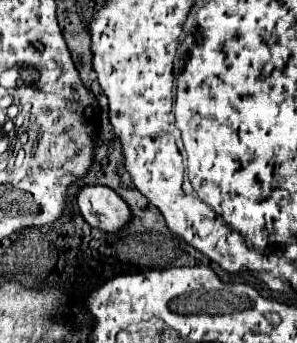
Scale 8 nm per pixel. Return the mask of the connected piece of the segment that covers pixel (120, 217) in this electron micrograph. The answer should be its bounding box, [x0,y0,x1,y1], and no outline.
[76,184,130,232]

